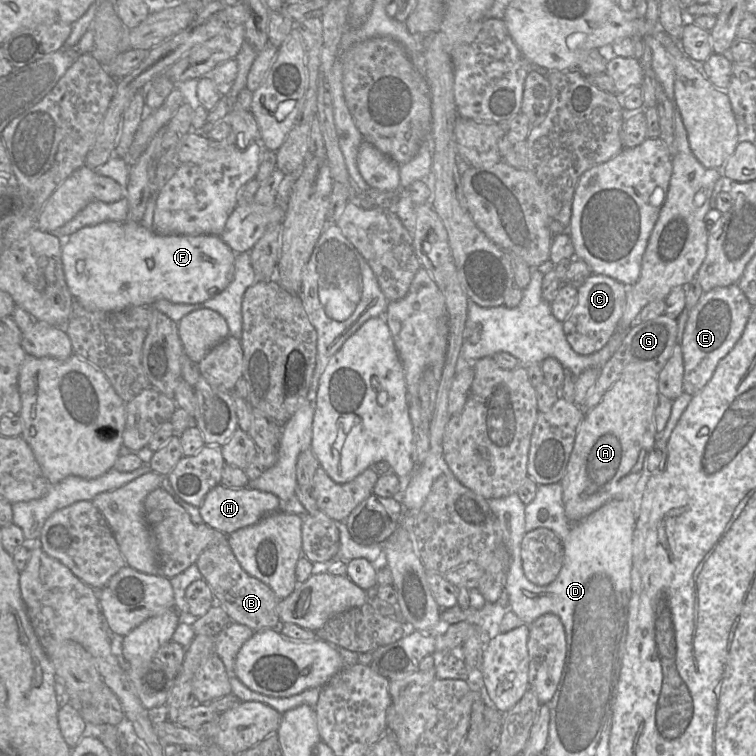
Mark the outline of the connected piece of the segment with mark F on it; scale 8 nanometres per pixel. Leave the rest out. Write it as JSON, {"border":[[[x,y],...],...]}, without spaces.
{"border":[[[108,221],[95,226],[84,227],[67,240],[62,241],[62,264],[65,280],[74,300],[77,300],[88,311],[122,311],[137,306],[152,306],[156,301],[165,299],[176,304],[203,303],[222,292],[230,283],[234,272],[234,260],[236,253],[216,235],[162,235],[154,230],[145,228],[141,223],[124,221]]]}

